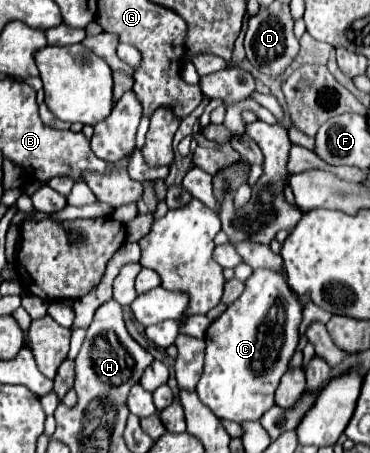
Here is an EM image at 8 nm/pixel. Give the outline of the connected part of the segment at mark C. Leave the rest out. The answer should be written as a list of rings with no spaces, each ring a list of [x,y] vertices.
[[[268,269],[254,271],[246,281],[244,293],[206,331],[204,373],[196,385],[200,401],[208,409],[212,409],[216,417],[224,417],[236,423],[258,421],[274,405],[274,393],[298,345],[300,323],[302,323],[302,305],[298,297],[292,293],[292,289],[288,289],[284,275]]]

